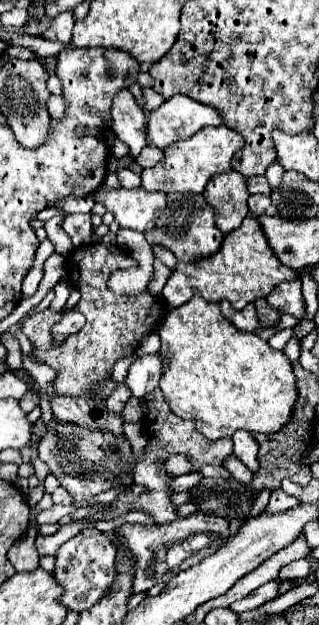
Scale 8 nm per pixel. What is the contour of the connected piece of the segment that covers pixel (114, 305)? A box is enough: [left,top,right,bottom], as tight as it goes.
[23,243,165,397]

